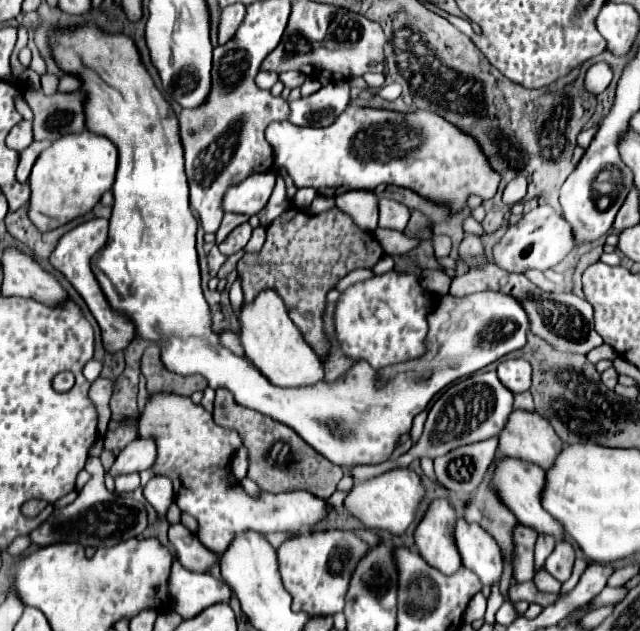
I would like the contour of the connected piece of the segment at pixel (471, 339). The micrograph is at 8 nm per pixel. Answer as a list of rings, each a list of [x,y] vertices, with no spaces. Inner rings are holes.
[[[85,24],[73,26],[69,32],[57,34],[53,38],[53,56],[65,72],[73,72],[83,80],[81,90],[87,94],[87,128],[105,134],[119,150],[117,178],[113,184],[115,204],[109,220],[109,238],[105,248],[91,258],[91,270],[101,290],[105,292],[111,308],[125,314],[133,322],[135,336],[159,346],[161,360],[167,366],[167,370],[181,376],[205,376],[213,390],[227,388],[235,396],[237,404],[271,416],[281,424],[287,424],[309,446],[313,446],[333,464],[353,466],[385,462],[393,454],[397,438],[411,430],[415,414],[425,410],[429,400],[439,390],[525,346],[529,318],[527,312],[523,312],[521,302],[511,298],[511,294],[493,290],[485,290],[463,298],[447,294],[441,298],[441,302],[429,316],[427,352],[421,358],[389,366],[381,374],[371,370],[367,362],[357,362],[345,378],[333,384],[325,382],[307,388],[273,386],[271,382],[267,382],[267,378],[263,378],[259,370],[255,370],[253,362],[249,362],[245,356],[235,354],[233,350],[227,350],[227,346],[221,344],[219,334],[211,328],[211,310],[201,290],[199,258],[195,250],[197,220],[189,206],[189,186],[183,170],[183,148],[179,140],[177,116],[165,102],[161,92],[155,88],[147,70],[143,68],[135,44],[131,42],[131,38],[123,34],[103,34],[93,24]],[[377,376],[387,380],[387,386],[381,390],[375,388]]]

